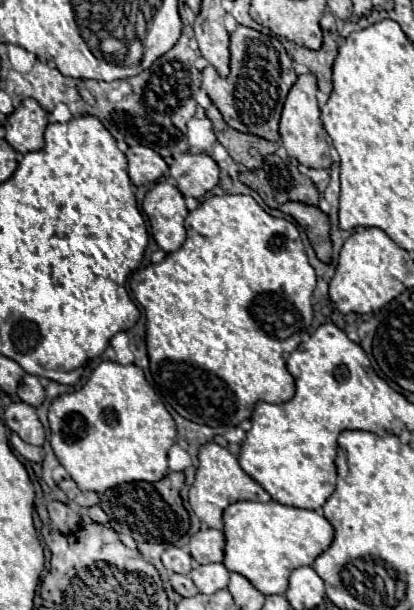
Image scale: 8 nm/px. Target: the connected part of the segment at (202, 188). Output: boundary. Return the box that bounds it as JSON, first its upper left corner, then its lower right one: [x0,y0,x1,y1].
[171,153,219,197]

